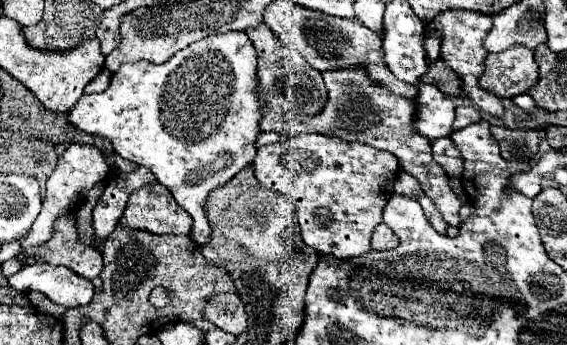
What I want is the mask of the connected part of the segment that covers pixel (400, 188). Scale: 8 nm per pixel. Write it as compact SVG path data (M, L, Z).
M400 170L400 174L398 174L398 178L396 178L396 182L394 182L394 190L396 190L396 192L402 192L402 194L406 194L406 196L410 196L410 198L416 198L418 192L422 192L418 180L410 178L410 174L404 172L404 170Z

